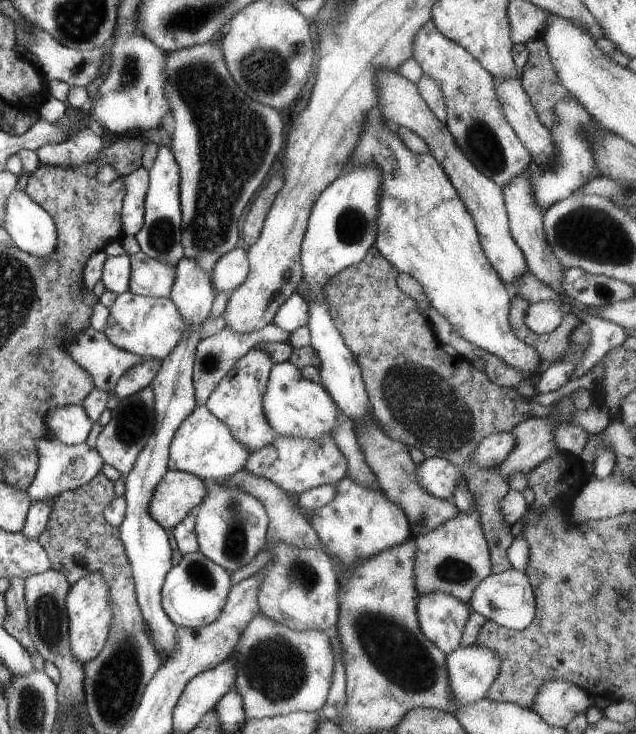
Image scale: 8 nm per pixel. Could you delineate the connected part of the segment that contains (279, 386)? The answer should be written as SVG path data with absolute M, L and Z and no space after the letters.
M288 360L274 364L269 371L267 381L267 390L263 394L263 416L267 420L267 424L274 430L276 435L287 436L287 438L307 438L307 440L321 441L323 434L327 434L327 438L331 437L331 430L337 424L337 410L335 403L322 386L311 382L302 376L302 370L293 366Z

